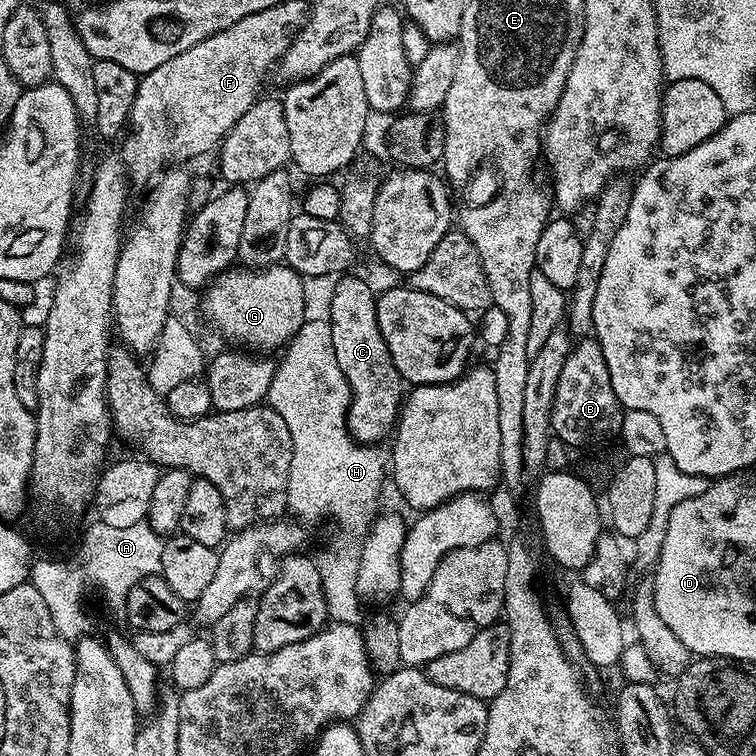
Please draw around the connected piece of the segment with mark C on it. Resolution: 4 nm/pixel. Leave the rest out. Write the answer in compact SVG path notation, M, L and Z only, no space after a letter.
M344 274L335 281L332 288L332 297L328 300L328 313L326 319L330 324L330 335L334 337L334 358L338 358L338 366L342 374L346 374L346 382L352 391L352 401L348 407L348 435L357 444L365 446L376 446L381 442L384 435L395 429L396 421L402 407L402 379L394 366L390 350L387 349L385 338L378 328L378 317L376 311L377 293L360 276Z

